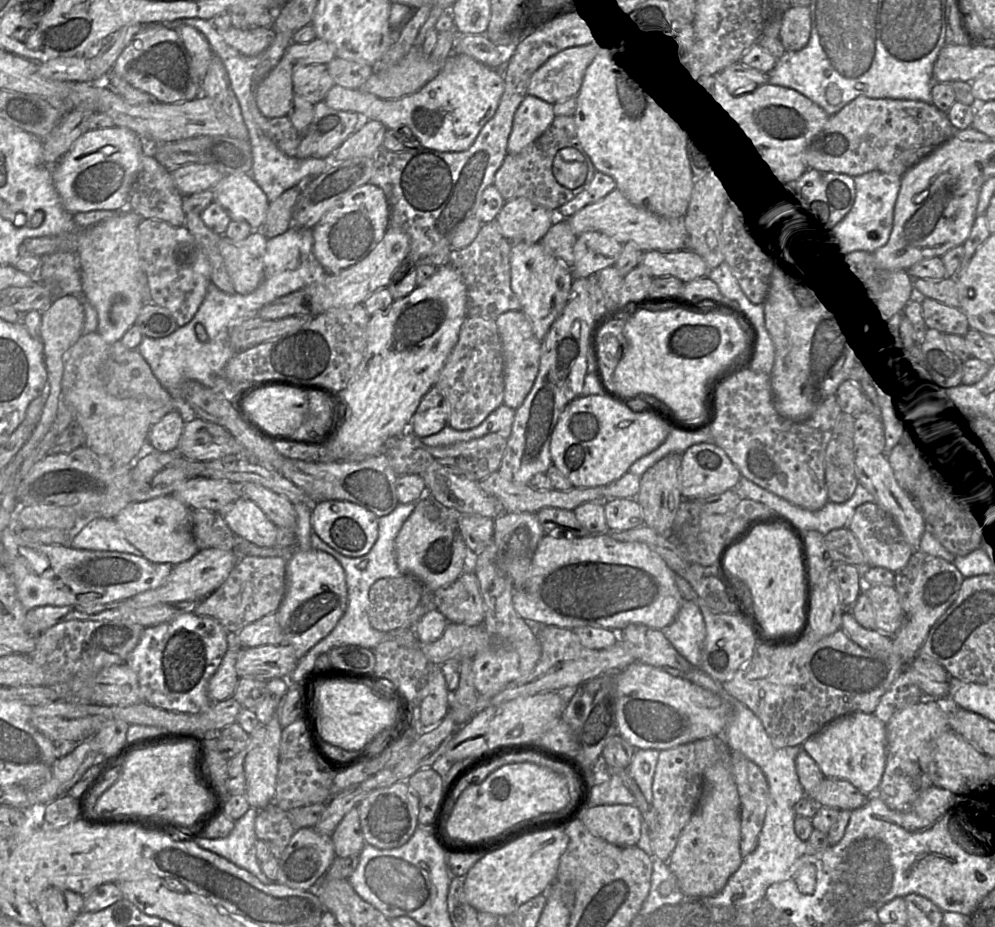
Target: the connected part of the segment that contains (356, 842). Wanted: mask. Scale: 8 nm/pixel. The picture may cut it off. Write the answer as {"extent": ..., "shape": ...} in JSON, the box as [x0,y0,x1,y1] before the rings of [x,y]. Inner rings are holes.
{"extent":[332,807,365,857],"shape":[[[353,807],[332,834],[336,857],[359,855],[365,846],[358,808]]]}

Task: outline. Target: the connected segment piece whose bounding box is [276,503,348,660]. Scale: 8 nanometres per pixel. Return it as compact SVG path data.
M296 503L293 507L297 515L296 544L295 550L286 559L286 591L276 617L283 634L283 644L290 645L299 660L334 629L346 610L348 594L345 573L339 562L326 552L311 547L311 504Z

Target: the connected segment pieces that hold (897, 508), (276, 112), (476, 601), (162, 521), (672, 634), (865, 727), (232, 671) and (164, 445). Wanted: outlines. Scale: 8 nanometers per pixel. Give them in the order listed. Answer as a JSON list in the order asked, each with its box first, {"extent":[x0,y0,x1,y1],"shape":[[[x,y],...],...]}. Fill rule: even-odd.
[{"extent":[854,451,926,550],"shape":[[[855,451],[854,464],[858,484],[874,496],[875,503],[894,519],[907,542],[917,550],[926,530],[925,521],[913,498],[899,486],[887,457],[883,454],[871,456]]]},{"extent":[256,57,294,119],"shape":[[[282,57],[258,86],[256,104],[259,111],[268,119],[288,115],[294,97],[293,66],[287,57]]]},{"extent":[429,569,484,625],"shape":[[[466,569],[453,583],[429,593],[433,607],[448,622],[483,625],[484,601],[472,570]]]},{"extent":[114,494,197,565],"shape":[[[173,494],[141,502],[132,502],[114,518],[127,541],[154,563],[177,565],[192,558],[197,552],[193,535],[191,509]]]},{"extent":[661,600,705,668],"shape":[[[684,600],[674,621],[661,631],[693,668],[700,666],[705,625],[701,611],[694,602]]]},{"extent":[803,712,886,796],"shape":[[[854,712],[837,718],[809,737],[803,744],[804,750],[818,765],[825,778],[849,781],[867,796],[874,794],[881,782],[886,764],[886,724],[874,714]]]},{"extent":[208,633,240,703],"shape":[[[228,633],[228,648],[222,663],[208,684],[209,697],[213,703],[226,700],[233,696],[239,681],[236,672],[236,661],[240,651],[236,633]]]},{"extent":[150,409,183,452],"shape":[[[173,409],[151,427],[150,444],[159,452],[174,452],[178,448],[183,427],[182,415],[178,410]]]}]

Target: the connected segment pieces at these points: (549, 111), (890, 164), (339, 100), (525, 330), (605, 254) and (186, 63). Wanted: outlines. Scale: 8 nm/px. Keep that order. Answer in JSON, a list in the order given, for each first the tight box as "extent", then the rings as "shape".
[{"extent":[507,95,554,154],"shape":[[[527,95],[514,114],[507,154],[520,153],[549,128],[554,118],[552,104]]]},{"extent":[805,96,955,177],"shape":[[[858,96],[830,116],[825,126],[812,138],[805,150],[805,167],[823,172],[843,173],[852,177],[870,171],[902,176],[922,158],[954,136],[955,127],[947,114],[933,104],[918,100]]]},{"extent":[323,55,504,152],"shape":[[[455,55],[455,59],[457,61],[452,70],[443,70],[420,90],[399,99],[381,99],[359,89],[334,85],[323,102],[332,109],[355,112],[370,120],[377,120],[387,129],[407,129],[424,149],[463,152],[472,146],[481,129],[494,116],[504,92],[504,80],[499,70],[491,69],[471,57]]]},{"extent":[496,311,541,410],"shape":[[[507,311],[496,318],[504,359],[503,404],[517,410],[531,391],[540,365],[541,341],[534,334],[528,317],[520,311]]]},{"extent":[571,232,623,278],"shape":[[[585,232],[578,236],[574,245],[574,266],[571,272],[575,278],[588,278],[597,272],[614,266],[622,252],[623,244],[600,232]]]},{"extent":[111,24,202,102],"shape":[[[169,24],[145,25],[124,48],[111,71],[134,88],[152,95],[156,102],[185,102],[202,94],[202,84],[193,68],[191,56]]]}]

